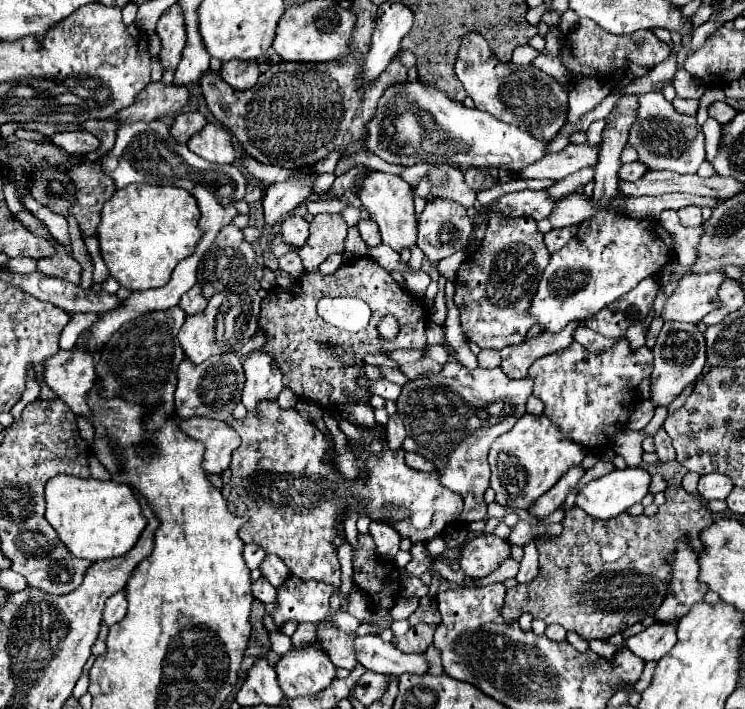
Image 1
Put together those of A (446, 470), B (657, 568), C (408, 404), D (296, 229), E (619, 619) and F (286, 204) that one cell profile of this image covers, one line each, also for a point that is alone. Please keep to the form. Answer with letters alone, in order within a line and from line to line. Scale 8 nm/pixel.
A C
B E
D
F

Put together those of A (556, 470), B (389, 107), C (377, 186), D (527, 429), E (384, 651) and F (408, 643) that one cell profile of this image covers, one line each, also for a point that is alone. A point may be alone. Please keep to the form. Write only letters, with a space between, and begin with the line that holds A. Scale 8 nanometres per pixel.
A D
B
C
E
F

